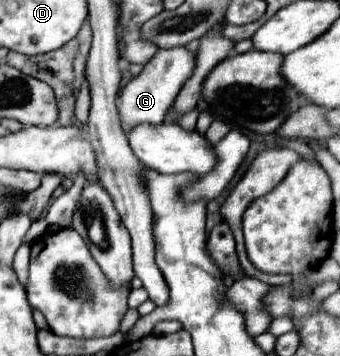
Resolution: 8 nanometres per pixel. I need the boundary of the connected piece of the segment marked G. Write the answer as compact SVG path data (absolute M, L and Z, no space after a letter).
M170 48L170 50L158 50L156 56L144 66L144 72L136 78L132 78L118 98L118 112L122 118L122 128L128 132L136 124L150 122L150 124L162 124L166 110L174 104L180 88L190 78L190 72L194 70L194 52L188 52L186 48Z

